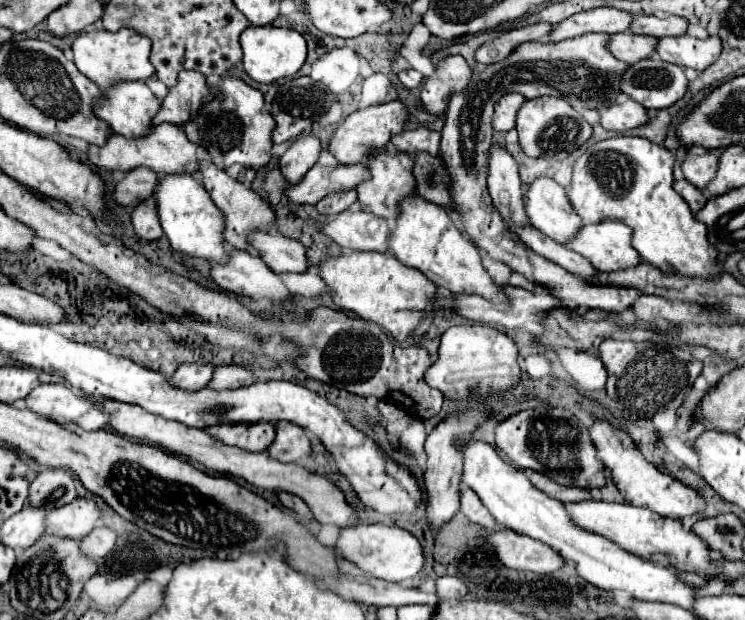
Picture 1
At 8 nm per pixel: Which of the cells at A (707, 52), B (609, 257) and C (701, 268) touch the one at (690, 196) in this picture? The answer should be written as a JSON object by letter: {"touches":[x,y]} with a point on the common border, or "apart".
{"A":"apart","B":"apart","C":{"touches":[682,197]}}

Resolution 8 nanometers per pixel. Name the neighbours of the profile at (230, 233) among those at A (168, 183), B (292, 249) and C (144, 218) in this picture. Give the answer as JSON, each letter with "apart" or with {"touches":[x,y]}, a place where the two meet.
{"A":{"touches":[220,211]},"B":{"touches":[252,232]},"C":"apart"}

